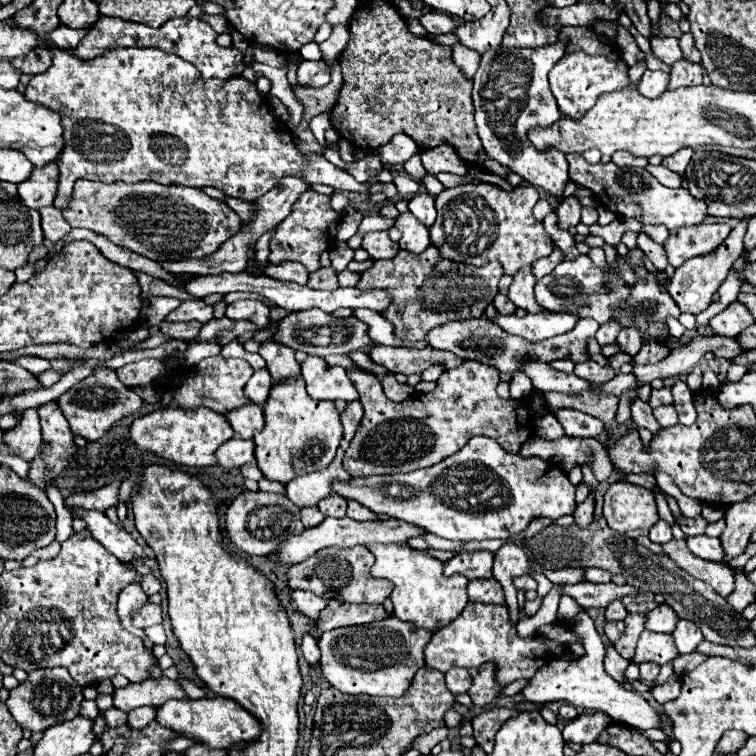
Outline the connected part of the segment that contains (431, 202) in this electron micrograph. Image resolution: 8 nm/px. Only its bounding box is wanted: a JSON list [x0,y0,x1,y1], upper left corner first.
[409,193,435,227]

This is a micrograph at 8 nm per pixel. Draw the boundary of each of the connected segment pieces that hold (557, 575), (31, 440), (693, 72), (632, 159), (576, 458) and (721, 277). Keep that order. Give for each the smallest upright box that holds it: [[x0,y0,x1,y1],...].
[[531,563,585,583],[3,409,41,461],[671,61,703,89],[613,151,647,167],[519,437,613,483],[667,217,749,313]]

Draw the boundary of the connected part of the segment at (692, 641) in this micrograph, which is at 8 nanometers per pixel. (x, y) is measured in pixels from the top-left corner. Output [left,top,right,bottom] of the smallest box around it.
[673,619,703,653]

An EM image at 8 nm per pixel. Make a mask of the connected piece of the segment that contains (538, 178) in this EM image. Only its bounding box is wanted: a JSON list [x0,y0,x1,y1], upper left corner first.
[473,41,569,199]

